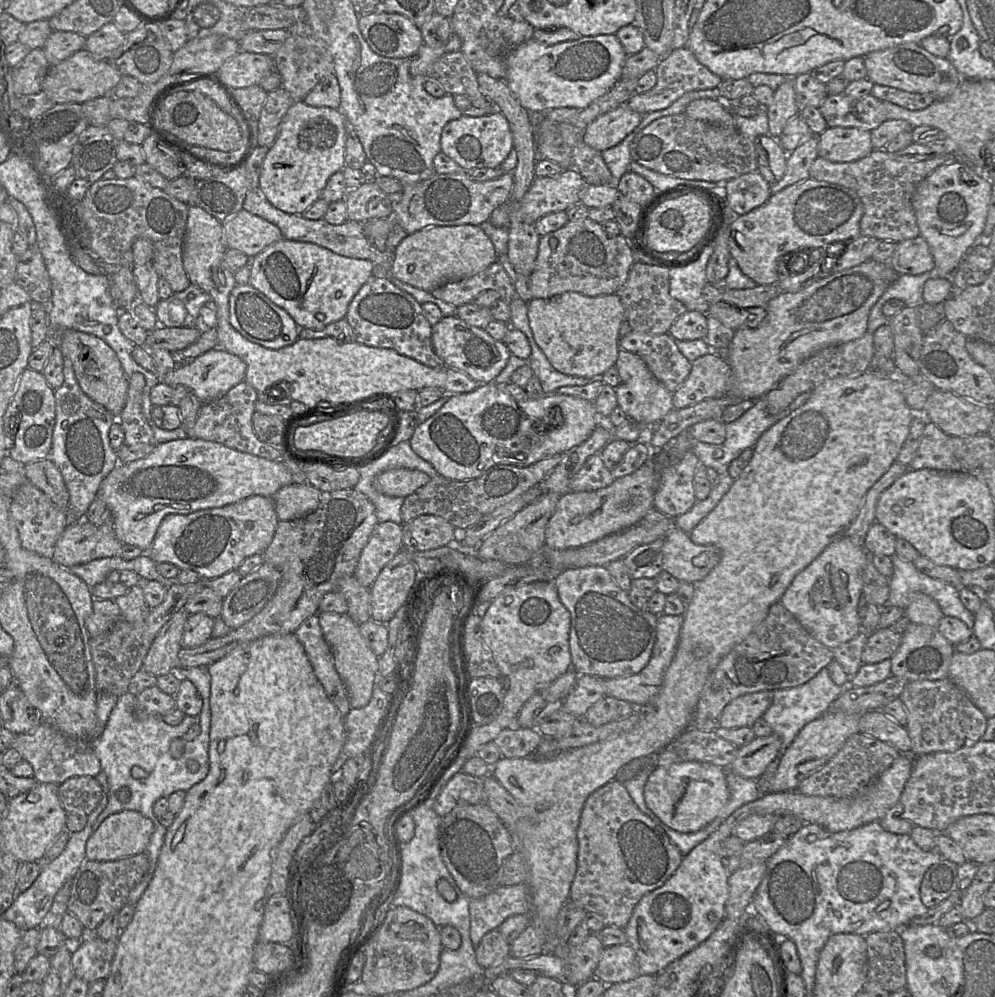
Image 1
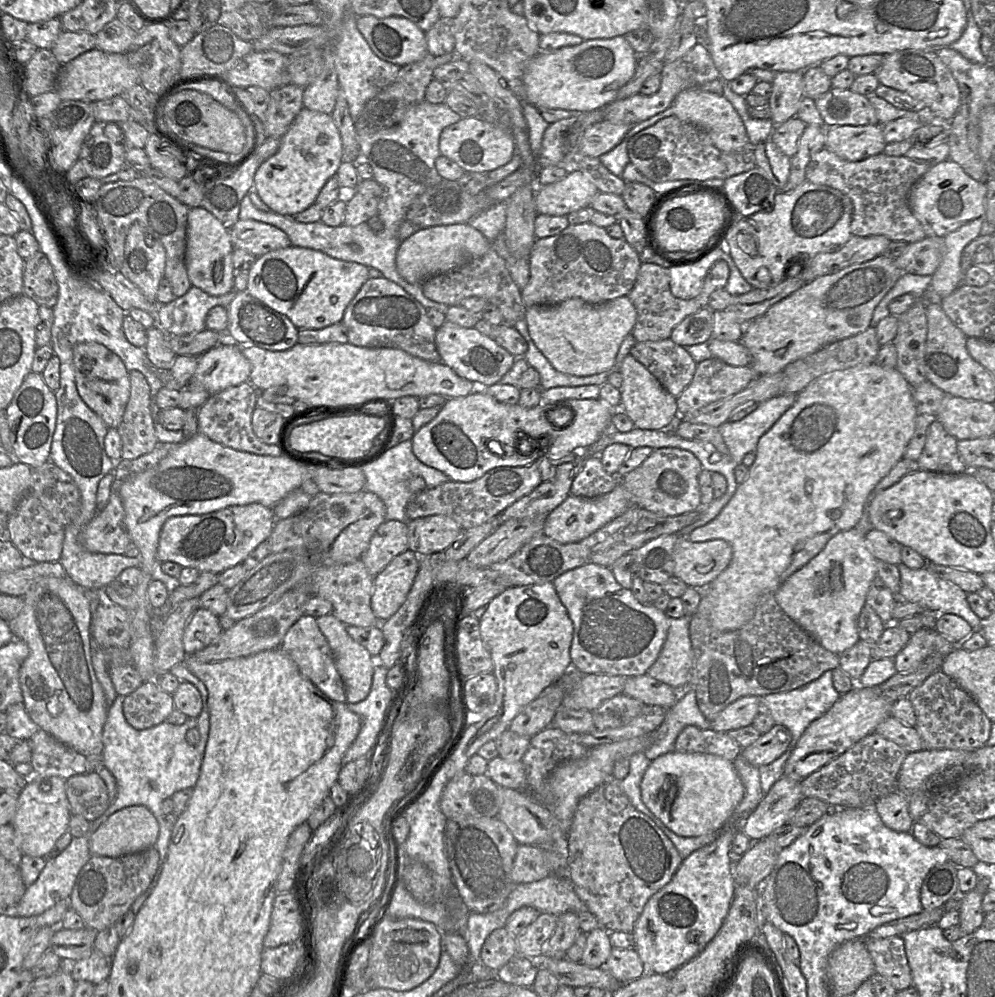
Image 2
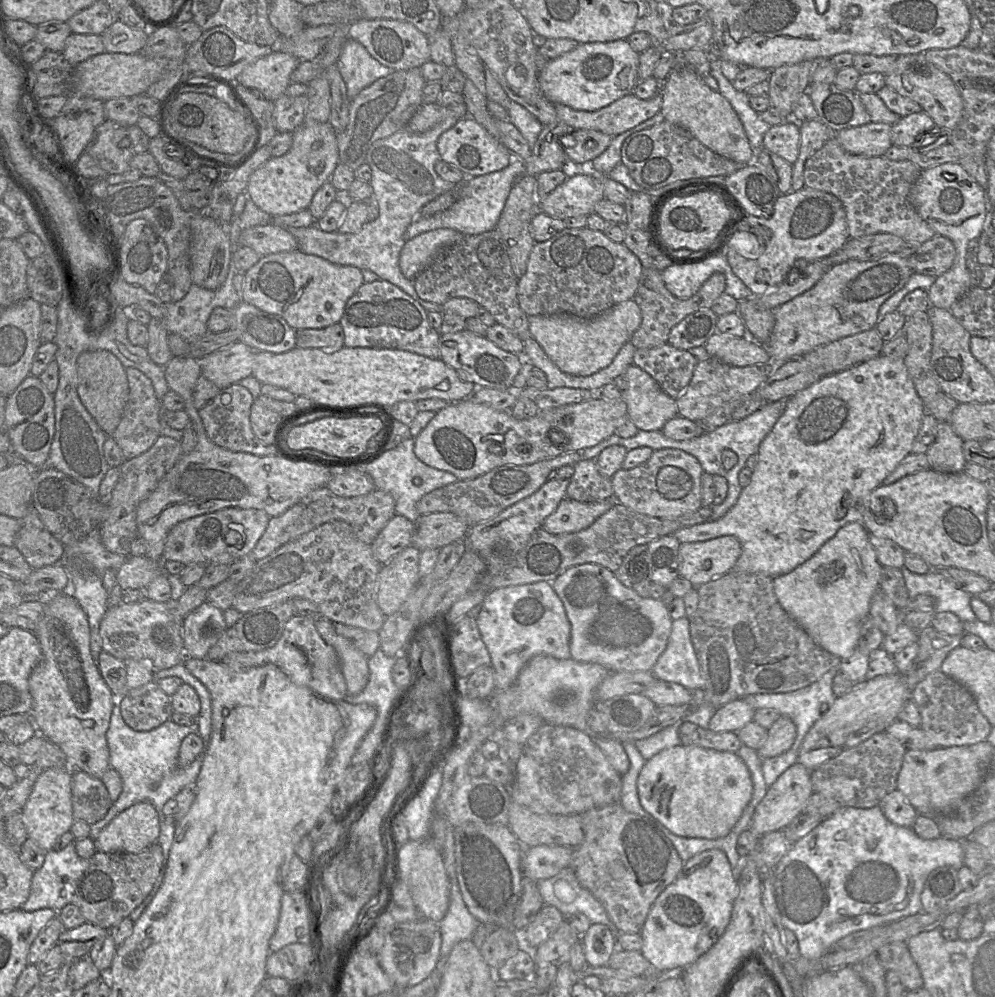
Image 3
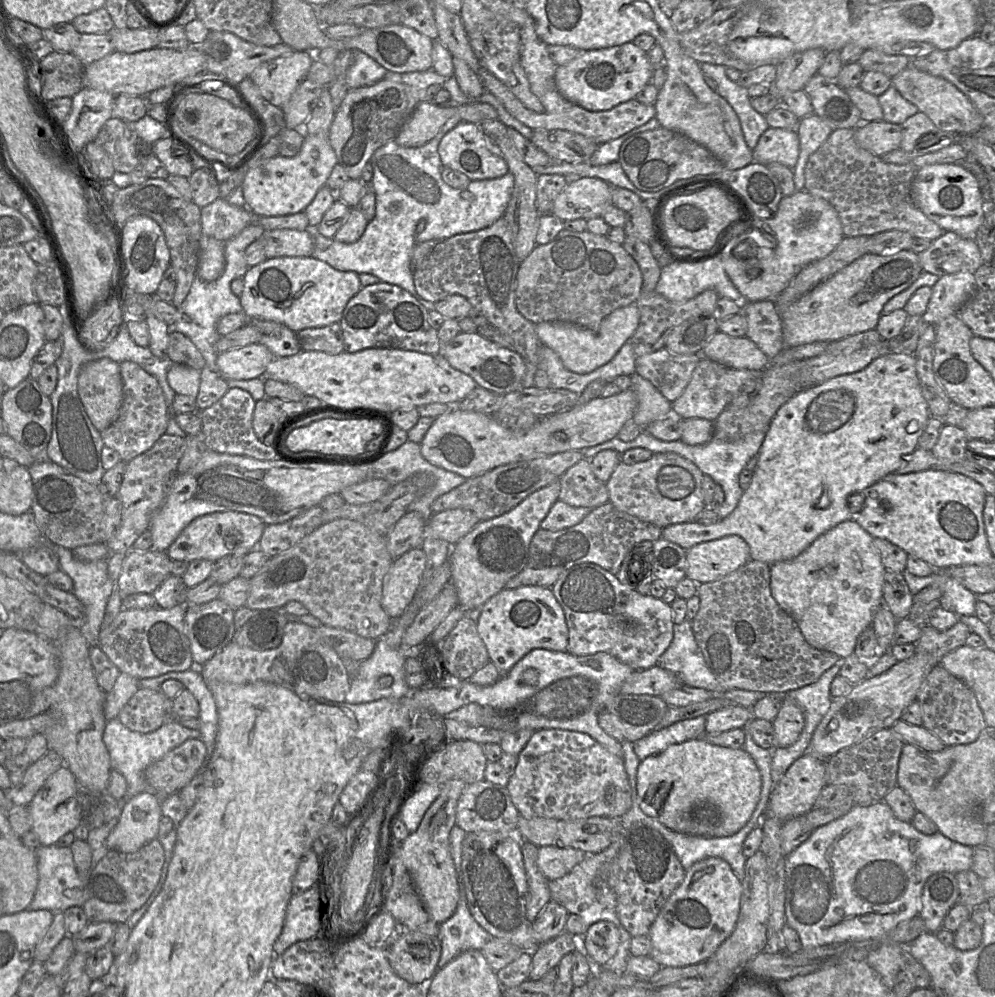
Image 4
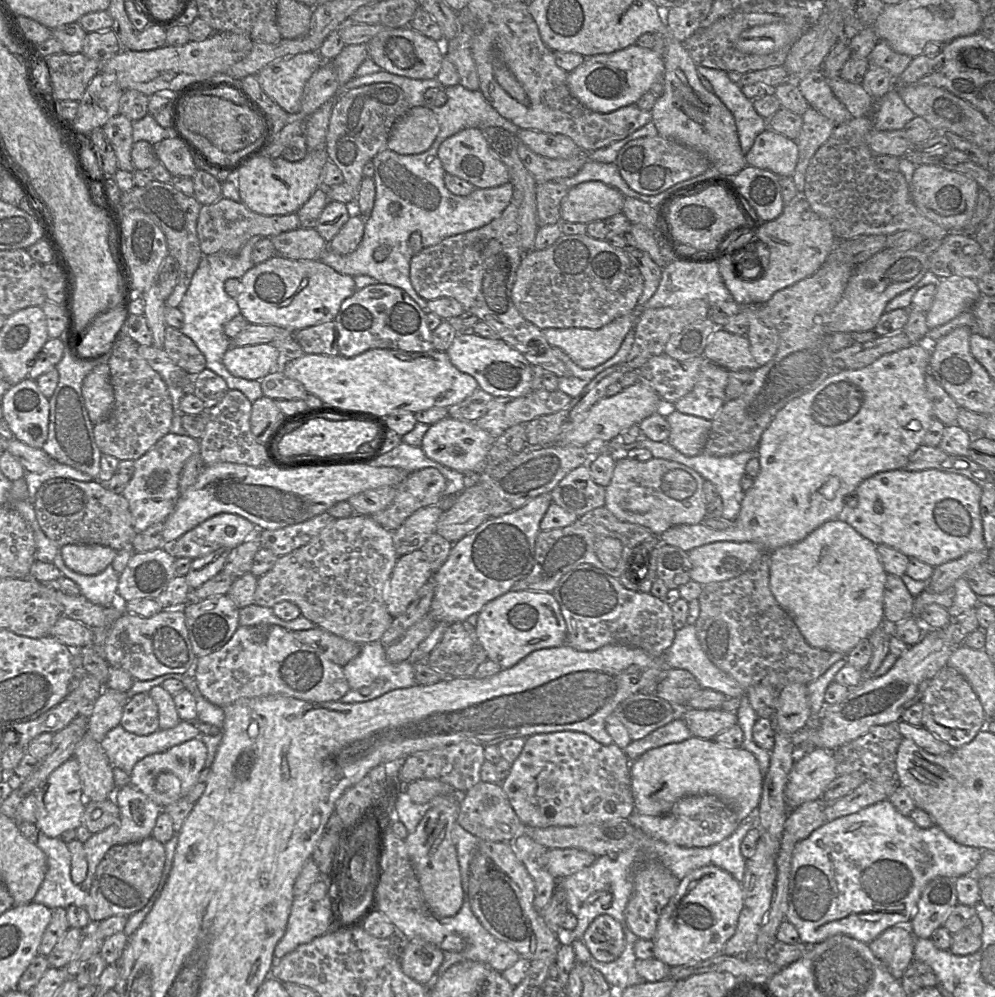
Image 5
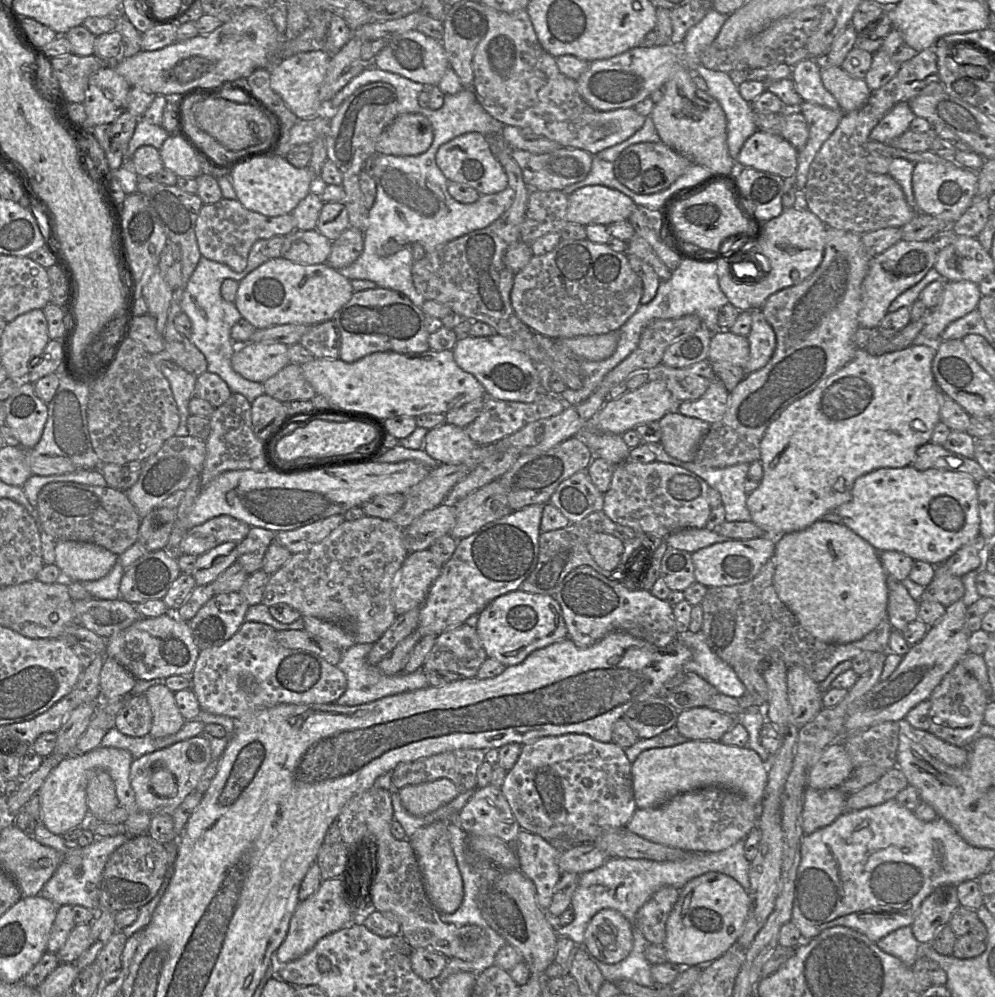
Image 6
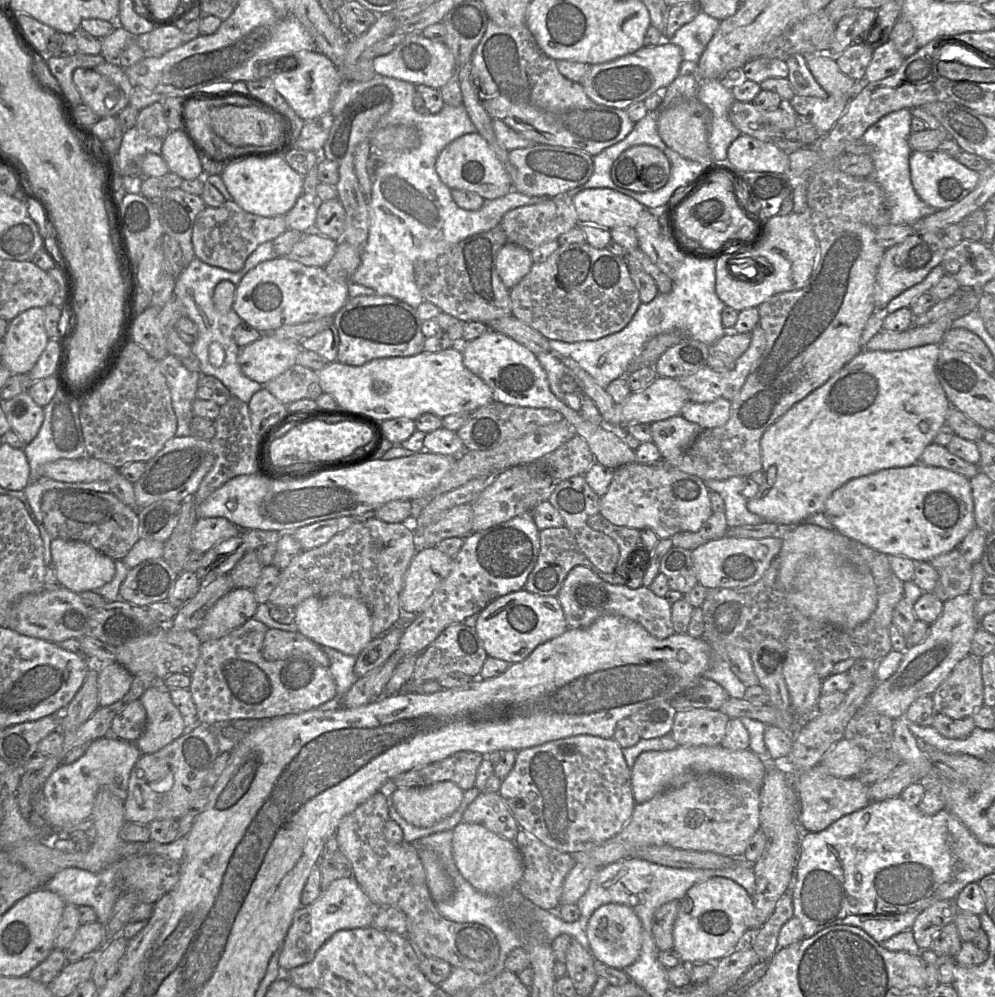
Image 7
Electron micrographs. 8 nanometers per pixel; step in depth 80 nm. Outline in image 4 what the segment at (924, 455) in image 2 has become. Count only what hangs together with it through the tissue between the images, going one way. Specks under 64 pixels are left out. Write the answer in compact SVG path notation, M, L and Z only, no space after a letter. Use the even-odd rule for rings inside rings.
M944 424L939 438L932 448L933 455L944 463L955 463L965 459L968 437L959 426Z

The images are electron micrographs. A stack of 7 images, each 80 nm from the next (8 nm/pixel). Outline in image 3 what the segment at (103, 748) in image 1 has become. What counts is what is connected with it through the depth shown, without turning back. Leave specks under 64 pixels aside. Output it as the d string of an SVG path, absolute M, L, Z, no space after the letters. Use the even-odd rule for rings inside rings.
M184 663L168 669L156 671L154 673L153 681L158 682L163 678L173 676L181 678L184 683L194 688L199 696L201 710L197 716L196 723L190 726L184 726L176 724L169 719L162 725L150 731L135 731L124 722L121 716L119 703L116 701L112 709L109 728L106 732L110 766L119 773L122 779L123 788L118 799L115 802L112 802L106 815L96 822L96 824L100 821L111 821L119 813L139 802L150 802L160 816L160 834L157 842L161 845L163 851L161 870L149 895L130 913L129 917L133 922L141 916L145 908L151 903L162 885L166 873L169 852L174 839L177 822L175 824L168 824L165 821L165 815L162 811L163 806L167 800L174 798L184 787L196 782L204 760L204 754L200 754L189 766L181 768L178 765L178 754L181 743L188 734L198 733L205 741L206 749L206 744L209 741L212 731L211 695L207 687L185 667Z

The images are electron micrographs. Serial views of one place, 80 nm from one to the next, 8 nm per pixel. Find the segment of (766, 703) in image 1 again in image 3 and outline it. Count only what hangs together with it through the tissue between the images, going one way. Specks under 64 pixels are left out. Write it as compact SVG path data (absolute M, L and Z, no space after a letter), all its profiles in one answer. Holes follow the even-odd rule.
M740 698L718 708L710 719L708 729L714 732L738 732L753 721L755 709Z

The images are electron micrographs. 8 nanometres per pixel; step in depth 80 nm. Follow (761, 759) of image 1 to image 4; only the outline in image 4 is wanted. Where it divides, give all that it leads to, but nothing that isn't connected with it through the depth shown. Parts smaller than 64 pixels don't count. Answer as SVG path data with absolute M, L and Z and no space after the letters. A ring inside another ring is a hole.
M782 699L781 708L772 724L773 748L785 748L797 741L803 730L805 718L795 703L789 699Z

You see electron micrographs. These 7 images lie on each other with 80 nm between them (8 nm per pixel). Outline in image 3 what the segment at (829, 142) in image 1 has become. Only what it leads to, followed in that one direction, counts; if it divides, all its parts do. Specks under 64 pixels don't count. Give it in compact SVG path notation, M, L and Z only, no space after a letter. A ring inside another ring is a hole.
M870 121L861 126L842 129L833 133L833 136L848 153L859 156L883 156L893 145L891 126Z

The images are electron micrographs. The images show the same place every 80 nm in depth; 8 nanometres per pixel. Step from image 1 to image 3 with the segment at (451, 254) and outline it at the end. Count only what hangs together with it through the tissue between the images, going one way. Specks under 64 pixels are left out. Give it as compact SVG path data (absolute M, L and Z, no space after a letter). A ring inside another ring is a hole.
M439 228L407 240L399 256L402 274L414 281L441 250L458 243L464 236L450 228Z

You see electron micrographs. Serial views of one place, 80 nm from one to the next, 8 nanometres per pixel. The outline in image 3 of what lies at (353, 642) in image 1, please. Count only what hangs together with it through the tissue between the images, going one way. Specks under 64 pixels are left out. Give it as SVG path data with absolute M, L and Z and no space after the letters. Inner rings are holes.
M325 617L315 622L324 641L336 652L342 674L344 676L348 695L360 693L368 683L368 657L357 649L349 640L338 635L334 623Z

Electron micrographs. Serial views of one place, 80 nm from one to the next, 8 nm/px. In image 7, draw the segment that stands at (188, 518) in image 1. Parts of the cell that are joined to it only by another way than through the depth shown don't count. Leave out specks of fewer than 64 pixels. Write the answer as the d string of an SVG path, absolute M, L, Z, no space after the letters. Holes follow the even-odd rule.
M200 517L192 531L191 549L206 553L218 543L240 534L242 530L224 517Z

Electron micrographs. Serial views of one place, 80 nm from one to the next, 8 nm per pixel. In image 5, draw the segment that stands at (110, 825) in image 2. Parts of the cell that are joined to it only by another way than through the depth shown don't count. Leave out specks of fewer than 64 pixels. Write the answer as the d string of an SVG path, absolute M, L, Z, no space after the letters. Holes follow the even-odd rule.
M132 785L116 789L113 797L120 809L119 830L113 836L114 845L139 842L150 837L163 809Z

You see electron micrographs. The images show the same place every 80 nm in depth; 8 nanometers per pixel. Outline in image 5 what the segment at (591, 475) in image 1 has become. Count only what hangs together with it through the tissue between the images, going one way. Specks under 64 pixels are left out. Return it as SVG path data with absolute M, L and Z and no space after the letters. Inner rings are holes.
M587 463L569 472L550 493L553 503L581 517L605 505L605 491L593 481Z

